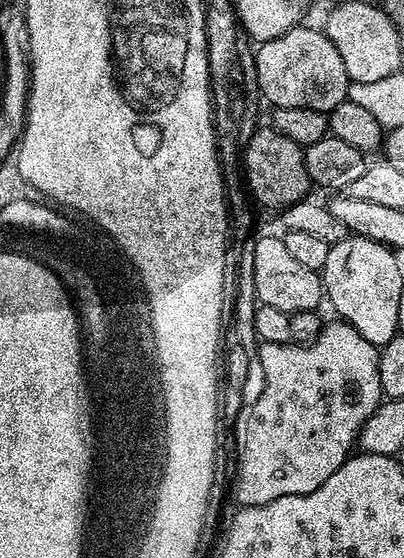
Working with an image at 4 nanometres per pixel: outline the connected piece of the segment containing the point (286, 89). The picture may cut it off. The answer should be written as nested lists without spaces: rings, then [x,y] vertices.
[[[294,26],[282,37],[265,39],[257,46],[256,83],[273,108],[301,107],[327,113],[348,98],[346,64],[323,30],[304,26]]]

